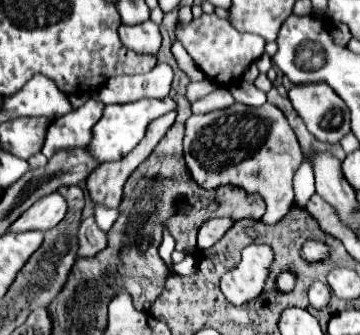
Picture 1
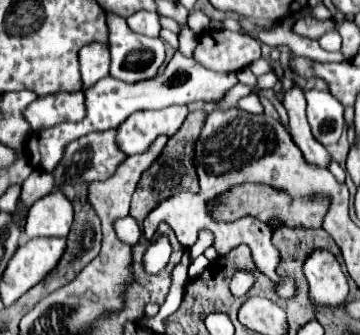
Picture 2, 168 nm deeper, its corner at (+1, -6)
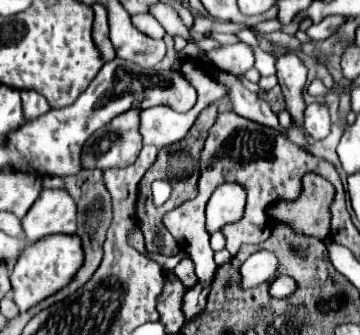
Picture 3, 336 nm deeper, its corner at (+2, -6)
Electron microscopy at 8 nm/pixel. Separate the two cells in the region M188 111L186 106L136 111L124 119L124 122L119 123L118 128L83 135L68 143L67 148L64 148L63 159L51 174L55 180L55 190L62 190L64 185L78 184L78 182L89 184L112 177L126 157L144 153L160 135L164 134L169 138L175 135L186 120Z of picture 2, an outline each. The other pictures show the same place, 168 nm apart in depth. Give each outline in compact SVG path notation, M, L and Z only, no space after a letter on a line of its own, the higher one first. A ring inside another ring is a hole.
M168 106L160 110L136 111L119 123L115 144L125 157L147 151L160 135L175 135L188 116L186 106Z
M116 128L83 135L68 143L67 148L64 148L63 159L51 174L55 180L55 190L62 190L64 185L78 182L89 184L112 177L120 163L126 159L124 152L119 151L119 147L115 144L115 138Z

